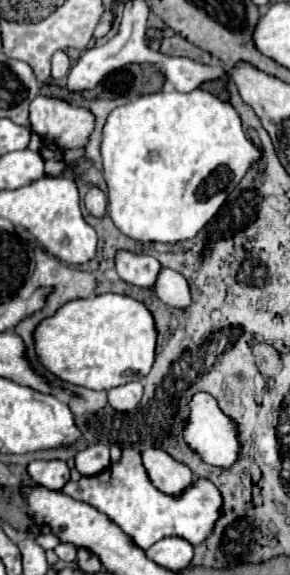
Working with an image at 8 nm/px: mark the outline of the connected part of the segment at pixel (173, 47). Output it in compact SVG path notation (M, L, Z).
M171 36L171 38L163 38L161 40L161 48L159 48L161 54L165 56L187 56L191 60L197 60L197 62L203 62L203 64L209 64L213 58L209 52L189 44L185 38L181 36Z

